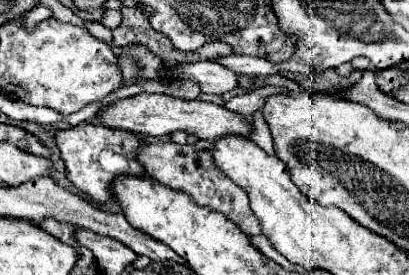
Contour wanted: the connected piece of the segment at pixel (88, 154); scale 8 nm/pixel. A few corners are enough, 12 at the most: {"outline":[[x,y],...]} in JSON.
{"outline":[[82,122],[56,134],[68,178],[94,202],[114,200],[100,154],[146,176],[138,134]]}

